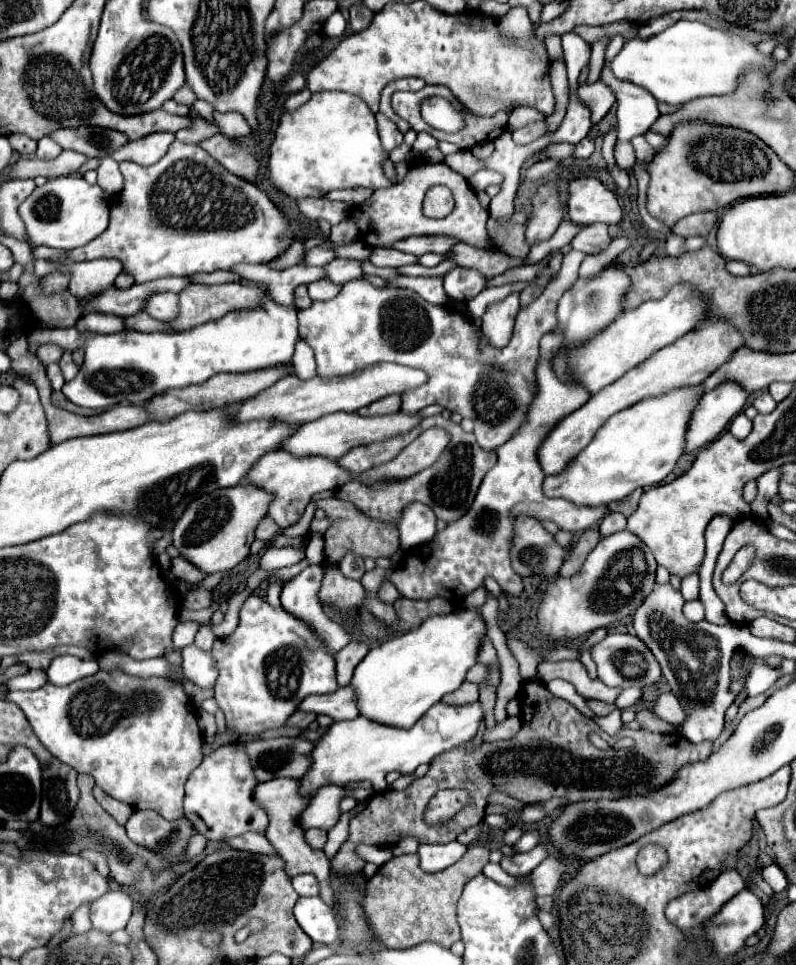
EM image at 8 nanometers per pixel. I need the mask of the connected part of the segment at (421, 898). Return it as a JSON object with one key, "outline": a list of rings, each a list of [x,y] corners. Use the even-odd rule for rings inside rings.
{"outline":[[[481,843],[471,845],[463,859],[437,873],[425,873],[419,867],[417,853],[393,857],[389,863],[381,865],[379,871],[367,881],[361,907],[365,911],[371,933],[381,945],[391,949],[409,949],[425,941],[451,947],[455,941],[459,941],[459,925],[455,913],[457,901],[465,883],[477,877],[487,863],[489,849]]]}

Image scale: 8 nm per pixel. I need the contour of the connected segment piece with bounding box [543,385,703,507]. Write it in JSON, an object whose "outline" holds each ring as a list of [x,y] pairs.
{"outline":[[[703,385],[671,389],[669,393],[647,397],[625,411],[615,413],[583,449],[573,465],[559,475],[547,475],[543,493],[547,497],[563,497],[575,505],[607,505],[633,493],[637,487],[661,483],[685,453],[685,435],[689,417],[703,397]]]}

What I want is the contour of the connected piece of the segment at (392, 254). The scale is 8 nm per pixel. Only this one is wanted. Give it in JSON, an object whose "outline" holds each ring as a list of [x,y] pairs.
{"outline":[[[373,249],[369,261],[377,267],[401,267],[401,265],[413,265],[417,263],[417,255],[401,253],[395,249]]]}

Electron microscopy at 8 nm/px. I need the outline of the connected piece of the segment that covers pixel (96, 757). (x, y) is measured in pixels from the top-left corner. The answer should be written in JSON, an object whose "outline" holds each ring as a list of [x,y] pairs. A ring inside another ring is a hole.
{"outline":[[[99,671],[97,675],[67,687],[57,687],[47,683],[37,691],[9,691],[7,701],[13,701],[23,709],[33,733],[53,757],[75,767],[79,773],[93,775],[97,785],[113,799],[119,799],[131,805],[135,811],[153,809],[155,813],[159,813],[169,821],[181,819],[185,815],[183,785],[191,775],[191,771],[197,769],[203,761],[203,733],[197,725],[197,713],[191,713],[191,701],[181,689],[181,685],[175,685],[165,677],[141,679],[121,671],[113,671],[113,673]],[[99,687],[105,689],[103,691],[105,695],[97,693]],[[81,693],[89,699],[95,699],[85,709],[75,707],[75,701],[77,697],[81,697]]]}

